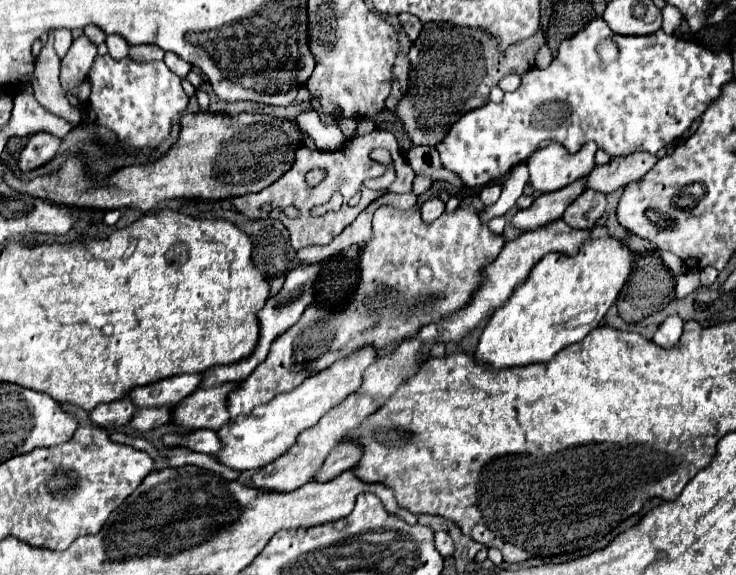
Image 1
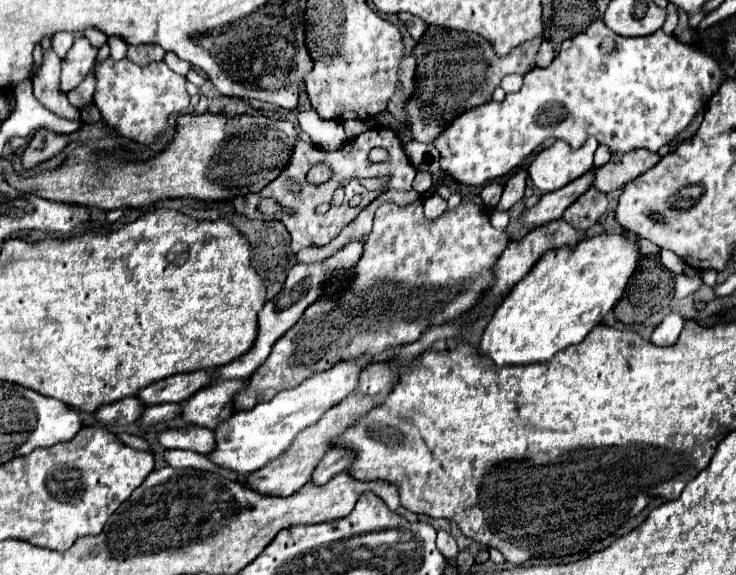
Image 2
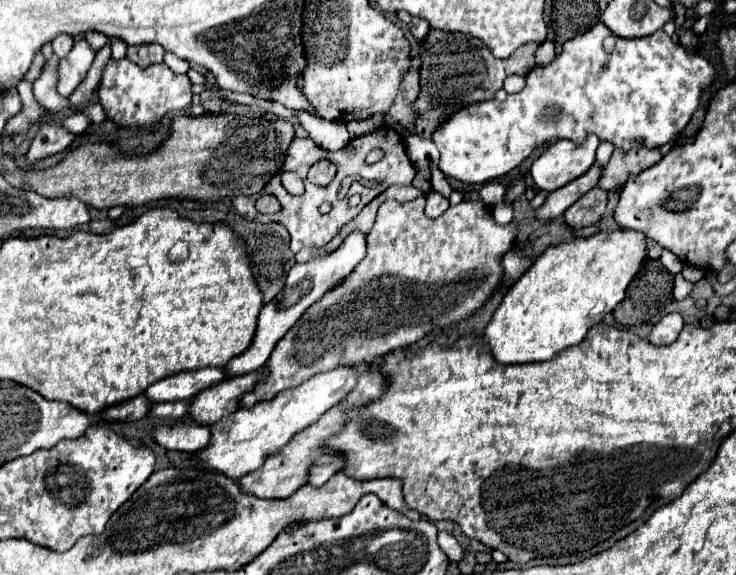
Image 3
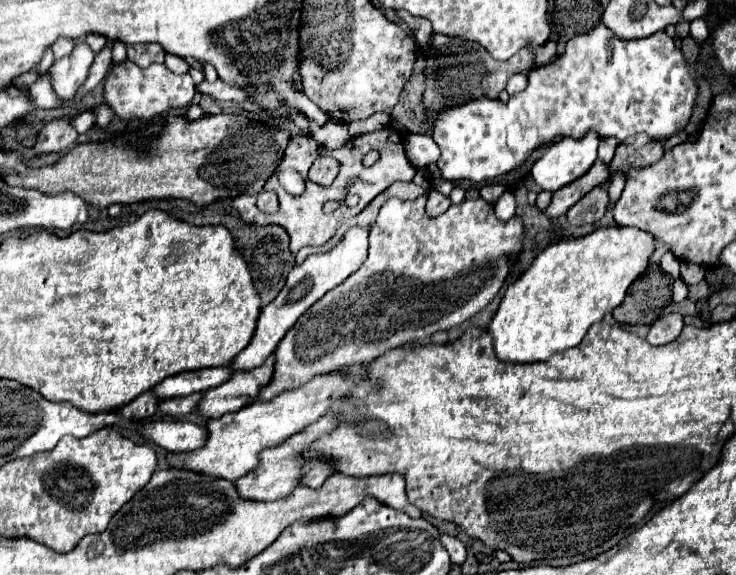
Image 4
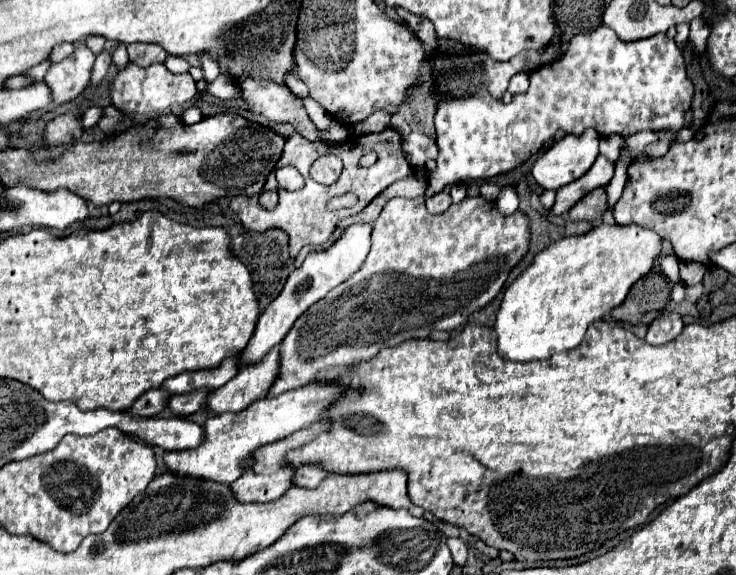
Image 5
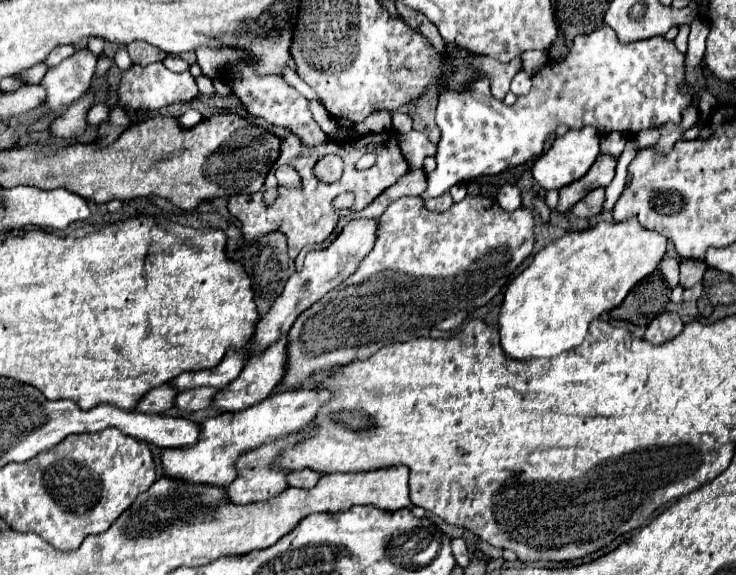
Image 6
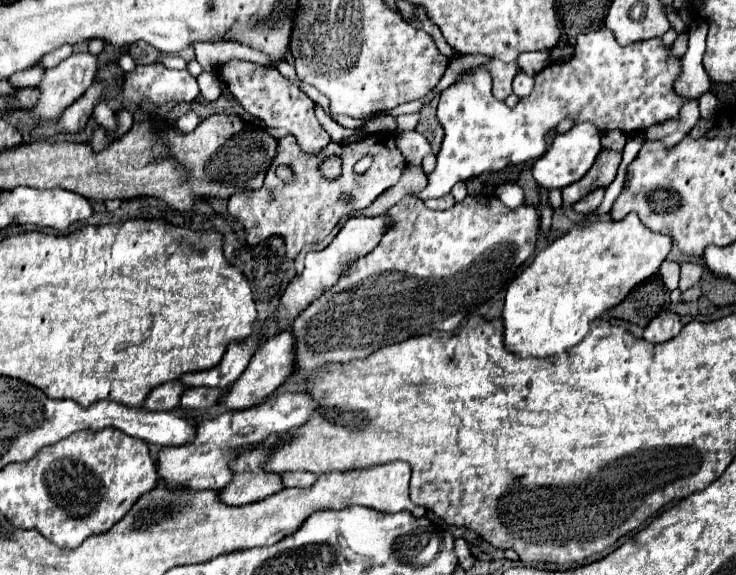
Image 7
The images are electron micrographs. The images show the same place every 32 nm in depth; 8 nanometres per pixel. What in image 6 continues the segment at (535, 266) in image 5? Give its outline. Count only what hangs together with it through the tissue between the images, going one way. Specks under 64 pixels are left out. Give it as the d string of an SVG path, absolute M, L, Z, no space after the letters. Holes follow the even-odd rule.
M636 218L624 222L596 222L586 230L572 230L562 238L554 240L546 248L542 248L532 264L516 276L504 294L504 304L500 310L500 342L504 352L516 360L528 358L552 358L566 350L582 344L588 326L592 320L600 318L600 314L622 304L626 294L646 276L656 272L668 248L668 240L642 224Z

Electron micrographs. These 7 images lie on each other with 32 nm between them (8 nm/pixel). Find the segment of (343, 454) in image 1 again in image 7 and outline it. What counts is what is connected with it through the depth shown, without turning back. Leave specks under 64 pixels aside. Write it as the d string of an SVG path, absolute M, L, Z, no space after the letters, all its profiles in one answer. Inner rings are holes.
M284 472L282 474L286 488L308 488L314 484L316 474L312 472Z

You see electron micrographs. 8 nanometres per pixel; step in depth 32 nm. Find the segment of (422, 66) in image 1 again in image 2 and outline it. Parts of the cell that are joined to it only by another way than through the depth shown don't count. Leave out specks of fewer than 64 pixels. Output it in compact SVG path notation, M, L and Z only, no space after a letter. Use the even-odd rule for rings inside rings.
M428 26L424 36L420 38L414 54L418 58L418 80L416 94L406 104L408 126L416 140L434 142L442 128L454 120L454 116L462 114L466 108L486 104L492 100L492 92L500 86L500 80L508 74L526 74L534 64L534 56L540 48L540 38L528 40L514 48L508 56L500 58L494 54L492 46L476 34L460 32L460 30L444 30L438 26Z

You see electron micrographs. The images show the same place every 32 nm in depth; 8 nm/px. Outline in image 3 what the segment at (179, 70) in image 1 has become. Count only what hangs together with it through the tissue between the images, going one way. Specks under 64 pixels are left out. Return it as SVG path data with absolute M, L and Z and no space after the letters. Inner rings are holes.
M166 52L166 56L164 56L164 64L166 64L174 74L186 74L188 68L190 68L188 62L180 60L178 56L172 56L172 52Z

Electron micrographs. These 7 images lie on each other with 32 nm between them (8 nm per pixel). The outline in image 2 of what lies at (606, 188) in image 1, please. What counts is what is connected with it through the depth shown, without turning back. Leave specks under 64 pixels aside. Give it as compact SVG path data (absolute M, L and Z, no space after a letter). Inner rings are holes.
M644 148L628 154L612 154L610 162L596 170L594 188L600 188L602 192L618 190L626 186L630 180L644 174L648 168L652 168L658 160L658 154L644 152Z

